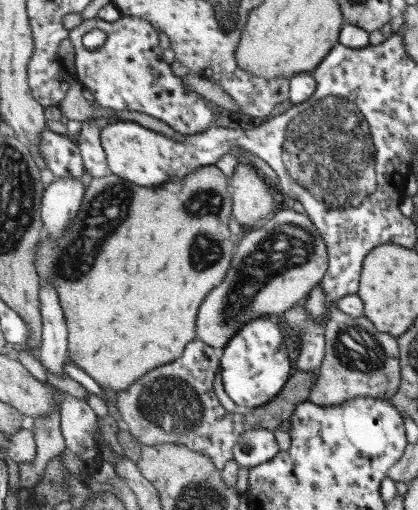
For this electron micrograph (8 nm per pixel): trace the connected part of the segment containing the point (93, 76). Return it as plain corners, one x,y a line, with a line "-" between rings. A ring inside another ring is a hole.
124,16
112,23
97,17
83,21
70,34
77,78
92,92
101,113
134,110
157,118
183,136
206,133
215,127
211,105
200,94
192,92
168,62
162,62
160,36
156,30
150,22
132,16
-
95,29
107,35
107,42
96,50
90,50
84,45
84,39

